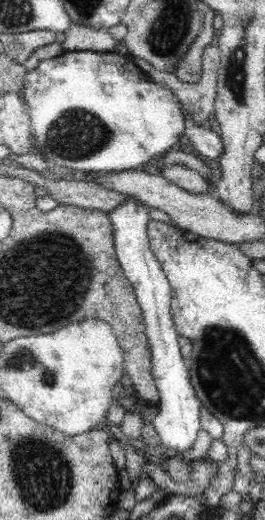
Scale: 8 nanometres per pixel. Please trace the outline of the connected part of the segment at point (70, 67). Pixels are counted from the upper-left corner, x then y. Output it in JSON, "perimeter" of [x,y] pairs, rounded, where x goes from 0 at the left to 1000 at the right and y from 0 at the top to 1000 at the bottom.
{"perimeter":[[[234,98],[200,112],[158,115],[128,135],[98,138],[75,185],[174,308],[309,331],[528,323],[540,313],[585,310],[611,292],[649,285],[694,254],[694,225],[657,181],[513,131],[494,108],[468,110],[438,98]]]}

